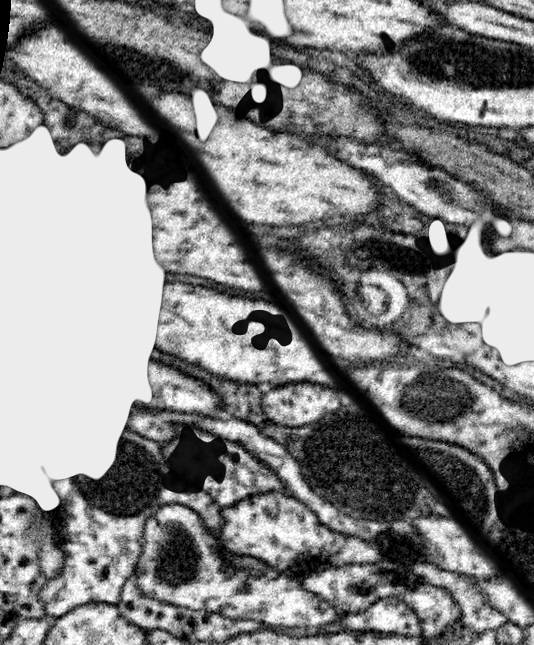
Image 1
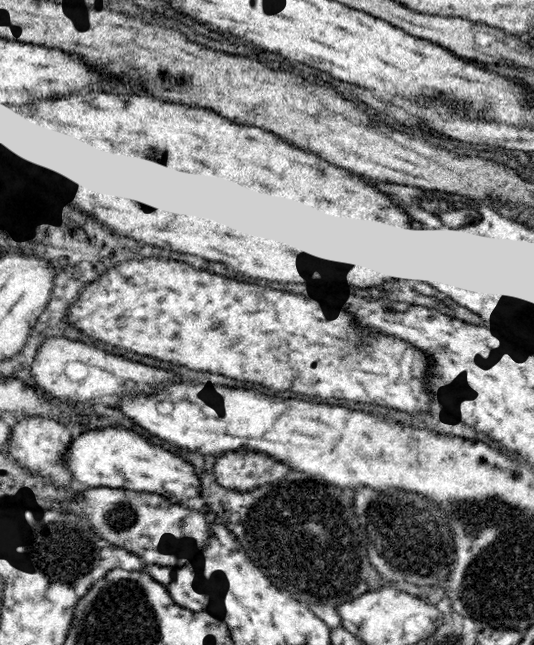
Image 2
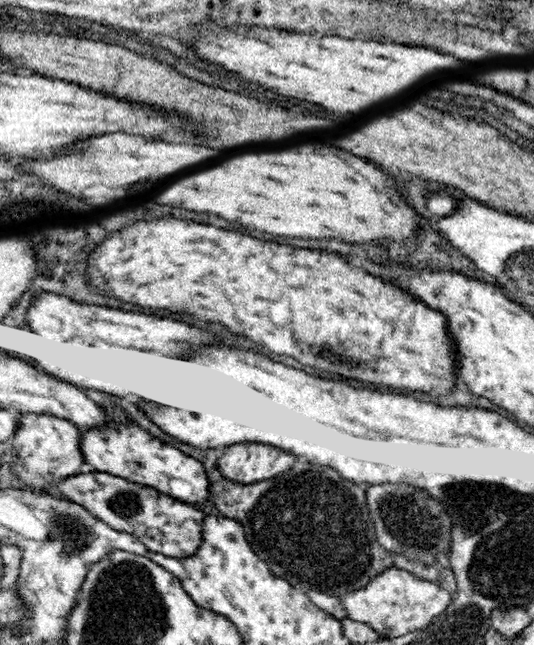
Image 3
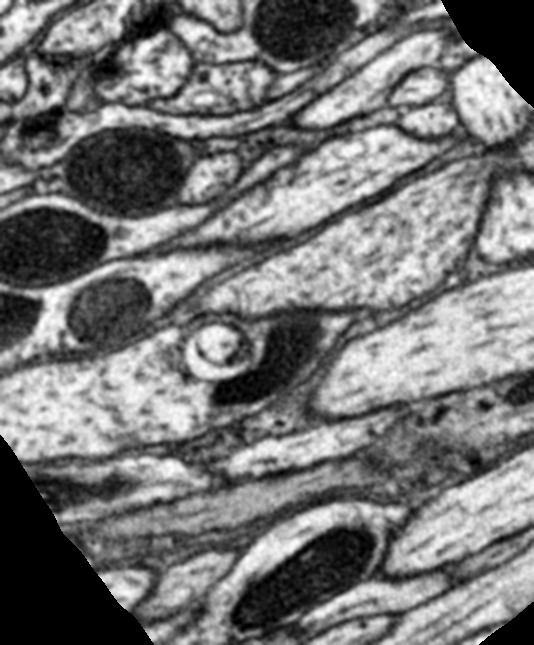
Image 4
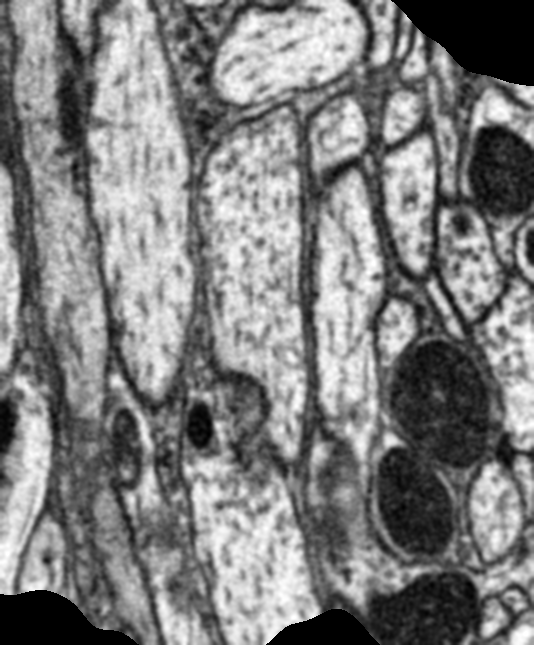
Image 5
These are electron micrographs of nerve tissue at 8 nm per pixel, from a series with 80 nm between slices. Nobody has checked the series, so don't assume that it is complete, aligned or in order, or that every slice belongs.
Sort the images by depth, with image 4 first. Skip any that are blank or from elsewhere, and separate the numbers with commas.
4, 1, 5, 2, 3

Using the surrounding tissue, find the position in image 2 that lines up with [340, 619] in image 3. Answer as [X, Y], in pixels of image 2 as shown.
[328, 630]

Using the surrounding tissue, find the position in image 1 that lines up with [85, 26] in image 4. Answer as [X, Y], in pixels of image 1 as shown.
[289, 609]

